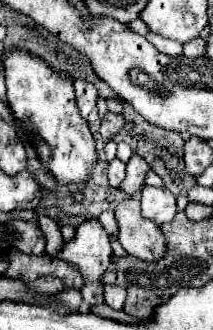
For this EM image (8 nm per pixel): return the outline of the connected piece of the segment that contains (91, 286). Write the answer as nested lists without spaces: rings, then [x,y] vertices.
[[[87,219],[75,227],[75,237],[65,241],[61,251],[53,255],[55,259],[67,261],[83,275],[81,295],[87,305],[103,303],[103,283],[101,277],[109,265],[111,255],[109,237],[97,219]]]

